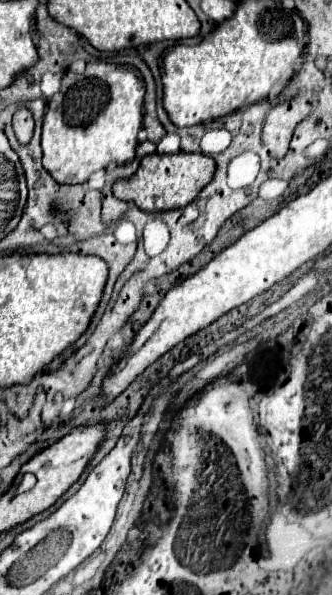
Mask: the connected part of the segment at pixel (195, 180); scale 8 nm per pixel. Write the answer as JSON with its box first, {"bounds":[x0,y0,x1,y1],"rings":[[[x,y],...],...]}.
{"bounds":[113,153,215,213],"rings":[[[173,153],[173,155],[147,155],[141,159],[141,165],[135,175],[129,179],[117,179],[113,183],[113,195],[127,203],[135,203],[139,209],[155,213],[155,211],[169,211],[181,209],[191,203],[199,191],[211,181],[215,173],[215,161],[201,153]]]}

